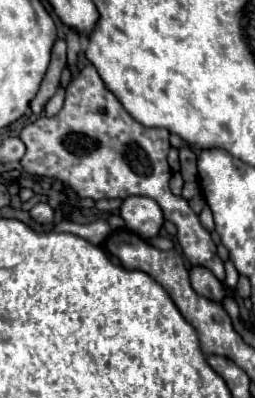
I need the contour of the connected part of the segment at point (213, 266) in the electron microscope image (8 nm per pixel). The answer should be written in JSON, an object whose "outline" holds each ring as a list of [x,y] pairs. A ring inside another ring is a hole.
{"outline":[[[86,65],[68,83],[66,101],[60,113],[54,117],[38,117],[20,131],[18,137],[26,145],[20,165],[32,177],[58,179],[80,199],[126,199],[130,195],[154,199],[162,207],[166,221],[178,227],[178,241],[190,265],[210,269],[216,279],[224,283],[224,263],[216,253],[210,233],[200,225],[188,201],[172,195],[168,187],[168,135],[166,129],[150,129],[134,121],[120,101],[106,89],[96,69]]]}

